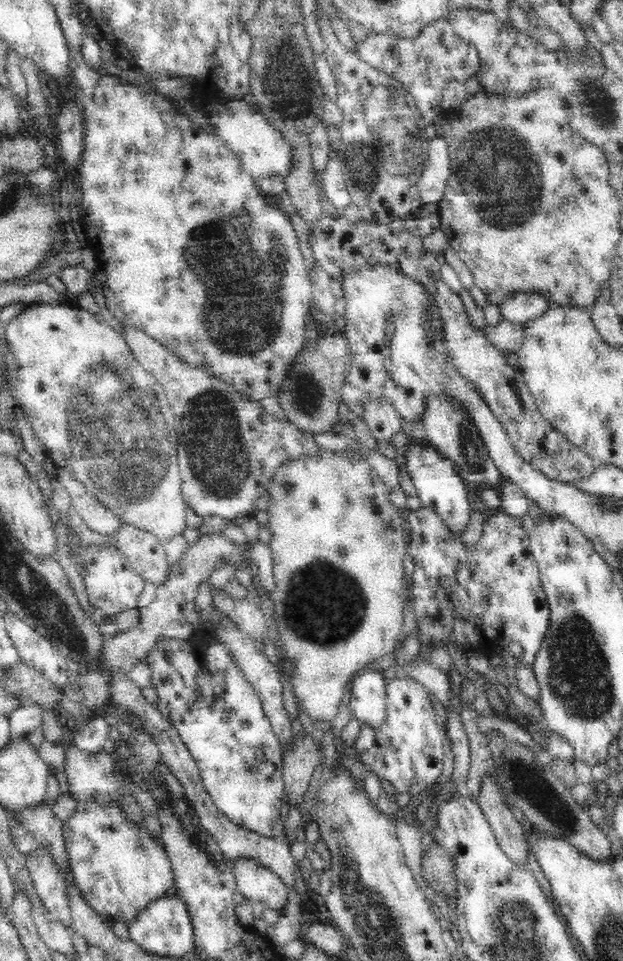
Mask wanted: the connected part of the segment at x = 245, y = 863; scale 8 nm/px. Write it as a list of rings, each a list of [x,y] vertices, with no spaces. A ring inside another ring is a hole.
[[[250,859],[235,861],[235,864],[236,891],[244,894],[246,900],[280,912],[288,906],[292,889],[270,869]]]

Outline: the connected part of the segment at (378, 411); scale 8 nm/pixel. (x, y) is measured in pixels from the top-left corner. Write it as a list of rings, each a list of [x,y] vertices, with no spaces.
[[[383,399],[378,403],[371,401],[366,408],[364,422],[369,426],[372,435],[386,444],[392,444],[394,436],[402,432],[402,422],[394,407]]]

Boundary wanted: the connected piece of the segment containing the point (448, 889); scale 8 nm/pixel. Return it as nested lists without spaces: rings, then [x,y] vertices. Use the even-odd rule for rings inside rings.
[[[431,844],[426,854],[423,854],[423,876],[436,893],[455,902],[451,861],[447,859],[446,852],[440,852],[438,845]]]

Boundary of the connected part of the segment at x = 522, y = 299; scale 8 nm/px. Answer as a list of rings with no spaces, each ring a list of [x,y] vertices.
[[[517,292],[504,300],[500,305],[500,311],[504,315],[504,320],[524,325],[530,320],[540,318],[554,303],[550,295]]]

